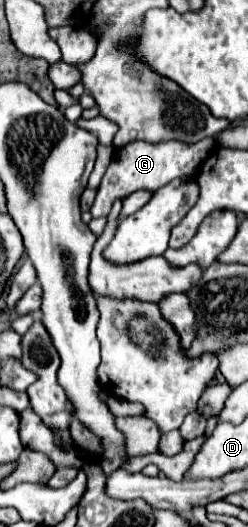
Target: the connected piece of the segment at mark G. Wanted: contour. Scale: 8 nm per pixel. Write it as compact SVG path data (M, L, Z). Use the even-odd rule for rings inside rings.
M204 138L202 142L196 142L196 144L174 142L174 140L172 142L160 142L160 144L148 144L148 142L138 142L138 140L128 142L126 146L122 146L114 152L114 156L108 164L108 170L106 170L98 190L96 190L96 200L90 208L92 218L108 216L114 200L118 200L118 198L122 200L136 190L156 192L158 188L166 186L174 178L198 172L198 168L212 154L212 150L214 150L214 138Z

